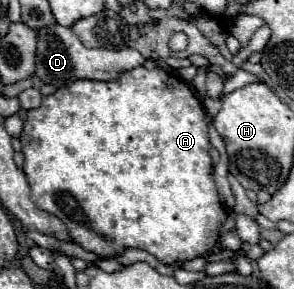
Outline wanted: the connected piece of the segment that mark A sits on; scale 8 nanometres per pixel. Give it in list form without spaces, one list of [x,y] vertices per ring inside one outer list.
[[[145,66],[133,68],[129,72],[123,72],[117,80],[111,82],[97,82],[97,80],[75,80],[71,86],[59,88],[55,94],[45,96],[43,104],[35,110],[29,110],[25,114],[25,128],[21,134],[25,164],[23,172],[27,174],[27,182],[31,188],[31,200],[45,212],[55,214],[61,218],[61,222],[69,228],[73,240],[83,246],[85,250],[91,250],[99,256],[111,256],[119,254],[125,248],[141,248],[153,254],[163,264],[173,262],[187,262],[197,256],[207,254],[215,242],[219,240],[219,226],[227,218],[225,208],[221,206],[217,188],[213,184],[211,176],[211,158],[209,158],[209,138],[207,138],[207,122],[205,122],[205,110],[199,98],[191,92],[191,88],[181,80],[179,76],[163,70],[153,68],[147,70]]]

